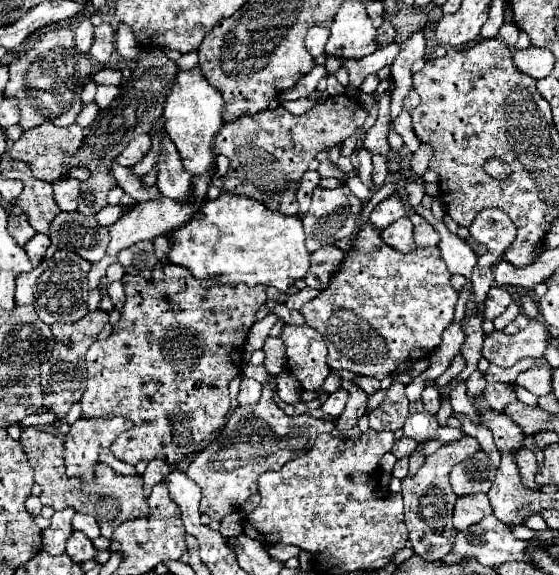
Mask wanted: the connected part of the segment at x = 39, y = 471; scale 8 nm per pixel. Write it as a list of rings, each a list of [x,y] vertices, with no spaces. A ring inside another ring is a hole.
[[[26,427],[20,435],[20,443],[24,445],[26,455],[30,457],[30,465],[34,465],[34,479],[42,487],[42,495],[40,495],[42,505],[52,507],[54,511],[62,511],[66,507],[72,507],[76,511],[90,513],[98,521],[100,533],[106,539],[112,537],[114,529],[122,521],[138,519],[138,517],[142,517],[142,513],[146,513],[148,499],[144,497],[140,475],[124,477],[124,475],[118,475],[112,467],[98,461],[96,467],[94,467],[94,481],[86,483],[80,477],[68,477],[66,475],[64,465],[65,448],[60,437],[56,437],[48,431],[38,431],[34,427]]]

